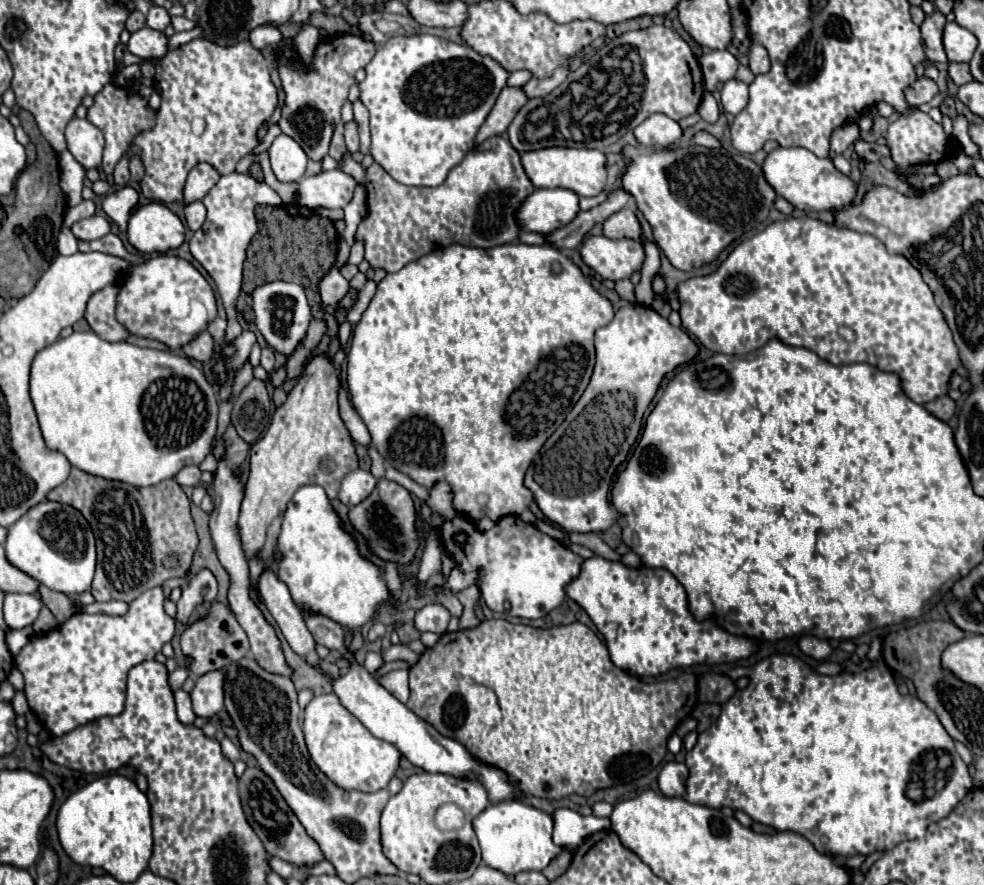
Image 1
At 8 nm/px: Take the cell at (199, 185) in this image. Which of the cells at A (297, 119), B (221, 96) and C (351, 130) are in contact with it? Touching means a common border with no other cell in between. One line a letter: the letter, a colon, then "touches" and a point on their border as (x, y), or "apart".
A: apart
B: touches (193, 167)
C: apart

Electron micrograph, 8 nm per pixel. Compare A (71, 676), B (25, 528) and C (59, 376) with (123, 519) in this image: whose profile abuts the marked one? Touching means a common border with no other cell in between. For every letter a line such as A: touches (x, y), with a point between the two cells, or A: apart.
A: touches (143, 592)
B: touches (91, 531)
C: touches (119, 481)

